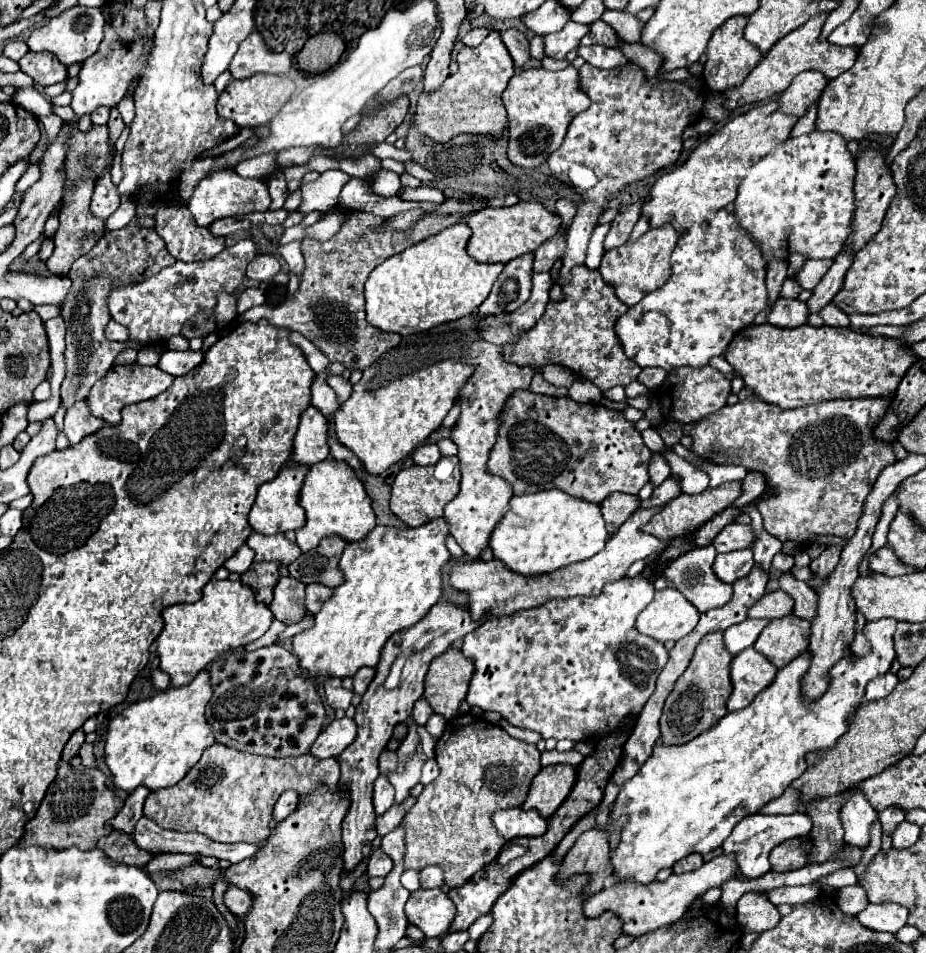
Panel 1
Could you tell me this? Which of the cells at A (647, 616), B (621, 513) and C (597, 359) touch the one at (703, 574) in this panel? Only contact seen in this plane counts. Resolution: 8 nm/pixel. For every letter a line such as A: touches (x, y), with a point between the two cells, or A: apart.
A: touches (685, 597)
B: apart
C: apart

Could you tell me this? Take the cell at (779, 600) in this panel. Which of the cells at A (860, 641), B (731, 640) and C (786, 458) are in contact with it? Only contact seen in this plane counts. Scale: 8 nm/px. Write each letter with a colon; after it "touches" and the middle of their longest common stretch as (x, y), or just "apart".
A: apart
B: touches (758, 618)
C: apart

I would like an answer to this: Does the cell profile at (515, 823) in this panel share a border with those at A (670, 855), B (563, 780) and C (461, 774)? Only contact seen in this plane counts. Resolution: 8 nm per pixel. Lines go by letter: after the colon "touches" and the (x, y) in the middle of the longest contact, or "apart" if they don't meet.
A: apart
B: touches (535, 811)
C: touches (493, 824)

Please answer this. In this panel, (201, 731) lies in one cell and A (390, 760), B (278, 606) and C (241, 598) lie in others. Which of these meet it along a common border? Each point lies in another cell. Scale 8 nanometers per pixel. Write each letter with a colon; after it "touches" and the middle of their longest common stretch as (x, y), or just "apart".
A: apart
B: apart
C: touches (190, 681)

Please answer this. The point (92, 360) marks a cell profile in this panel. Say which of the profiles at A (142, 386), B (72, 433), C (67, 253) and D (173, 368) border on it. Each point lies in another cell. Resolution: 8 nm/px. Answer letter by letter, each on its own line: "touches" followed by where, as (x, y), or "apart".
A: touches (97, 380)
B: touches (75, 402)
C: touches (86, 253)
D: apart

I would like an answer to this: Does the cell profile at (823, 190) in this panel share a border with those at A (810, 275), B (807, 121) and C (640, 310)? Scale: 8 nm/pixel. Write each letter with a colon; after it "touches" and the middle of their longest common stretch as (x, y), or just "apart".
A: touches (819, 258)
B: touches (804, 133)
C: touches (749, 237)

